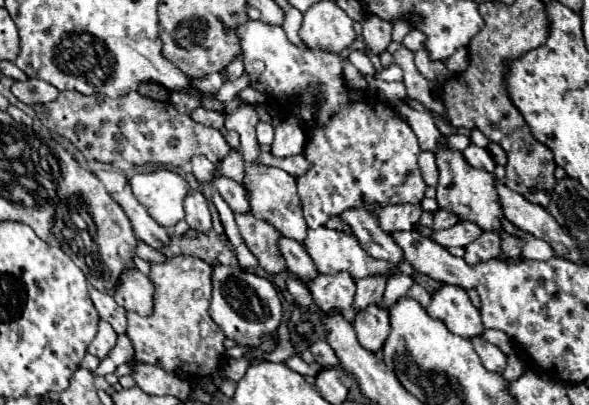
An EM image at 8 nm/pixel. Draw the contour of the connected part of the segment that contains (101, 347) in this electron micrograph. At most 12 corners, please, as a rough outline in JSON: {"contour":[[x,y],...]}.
{"contour":[[100,320],[98,334],[88,346],[92,356],[100,360],[116,346],[118,334]]}

